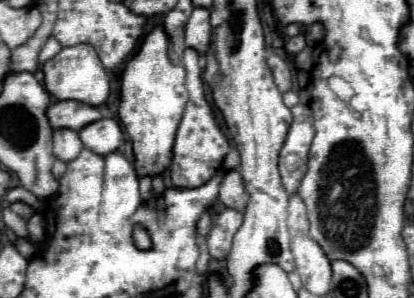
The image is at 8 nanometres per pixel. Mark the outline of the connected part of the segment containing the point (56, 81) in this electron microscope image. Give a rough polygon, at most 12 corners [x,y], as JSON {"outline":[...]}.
{"outline":[[89,44],[63,48],[45,66],[57,100],[105,104],[109,74]]}

